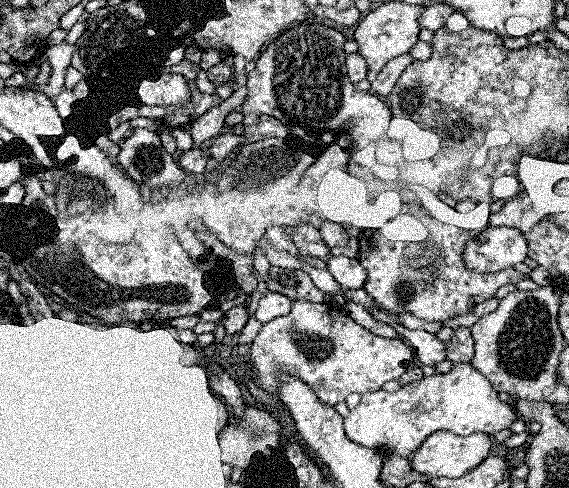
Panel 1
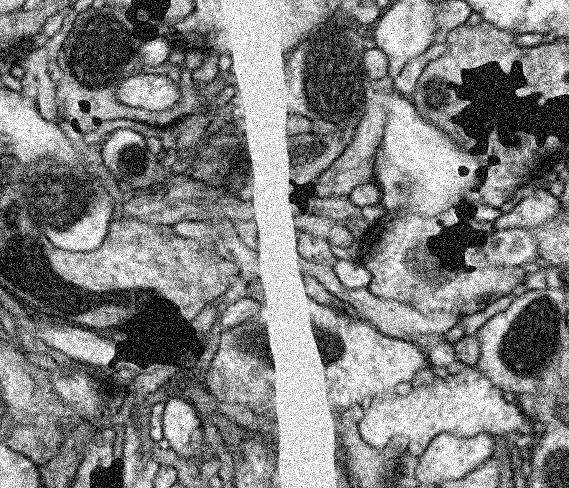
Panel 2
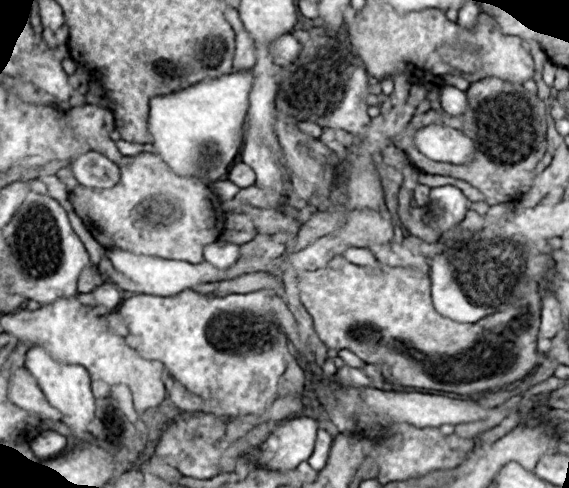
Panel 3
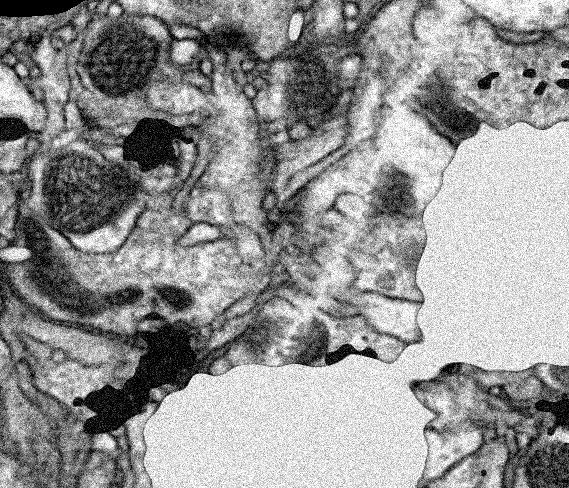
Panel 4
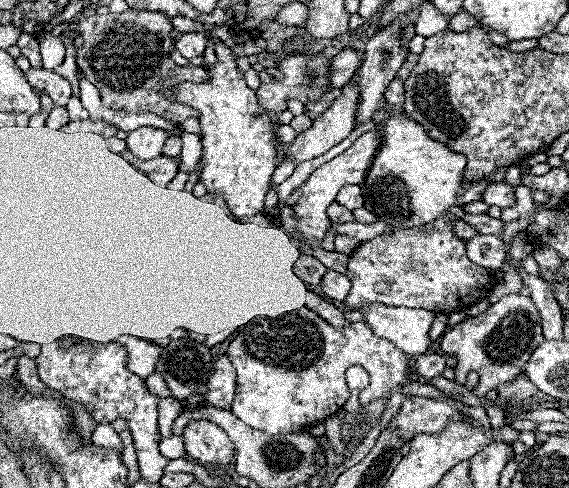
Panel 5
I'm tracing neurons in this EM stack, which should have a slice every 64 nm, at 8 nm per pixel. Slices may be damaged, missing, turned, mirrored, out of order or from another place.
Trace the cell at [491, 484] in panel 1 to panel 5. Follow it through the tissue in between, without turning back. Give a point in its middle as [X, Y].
[456, 486]

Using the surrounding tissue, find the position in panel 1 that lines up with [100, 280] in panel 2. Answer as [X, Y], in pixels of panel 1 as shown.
[131, 274]

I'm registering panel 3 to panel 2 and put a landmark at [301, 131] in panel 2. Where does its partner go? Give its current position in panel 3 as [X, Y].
[327, 142]

